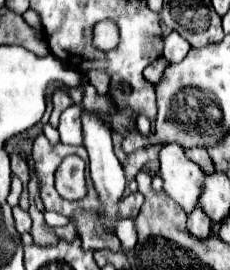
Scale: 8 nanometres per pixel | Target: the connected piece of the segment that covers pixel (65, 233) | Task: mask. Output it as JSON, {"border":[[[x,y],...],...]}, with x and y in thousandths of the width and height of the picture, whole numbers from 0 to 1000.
{"border":[[[300,822],[287,837],[248,844],[235,852],[243,881],[270,881],[287,896],[313,896],[322,881],[339,881],[339,852],[330,852],[330,830],[322,822]]]}

